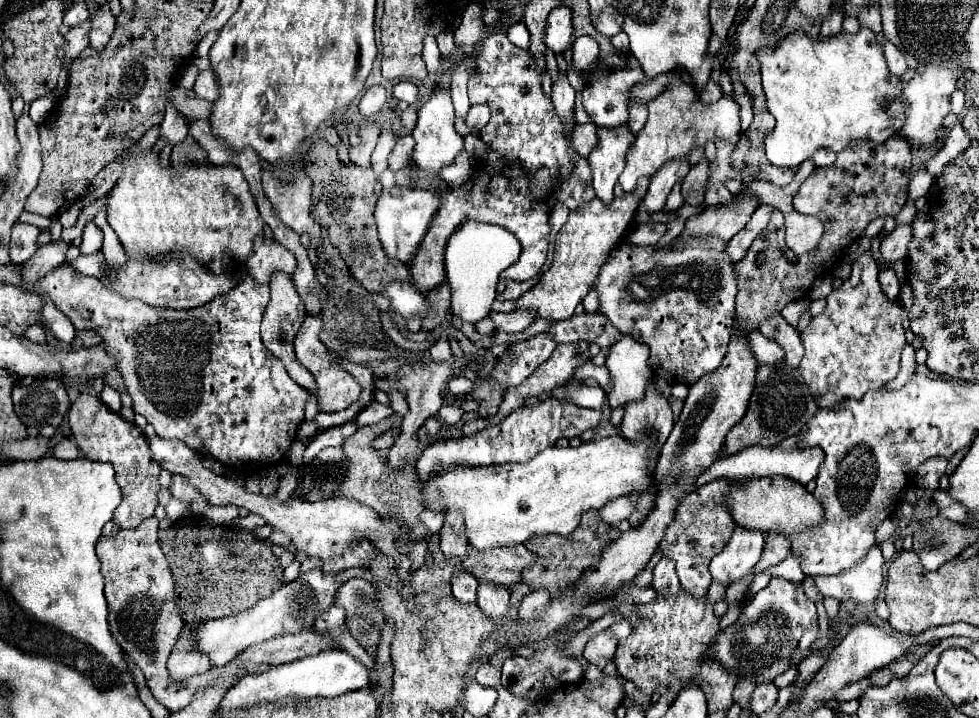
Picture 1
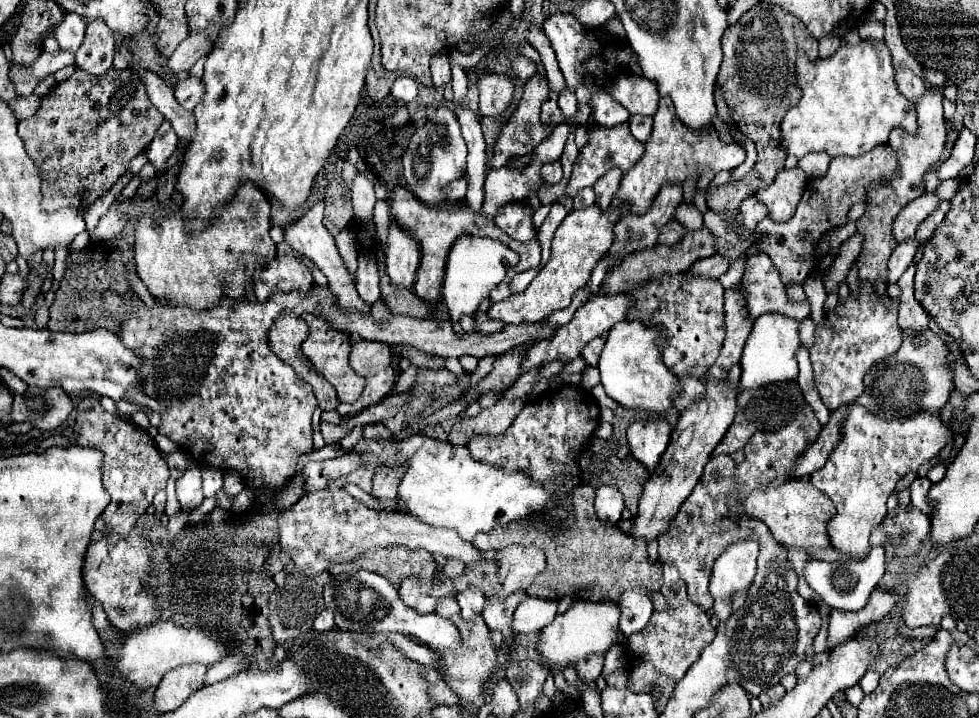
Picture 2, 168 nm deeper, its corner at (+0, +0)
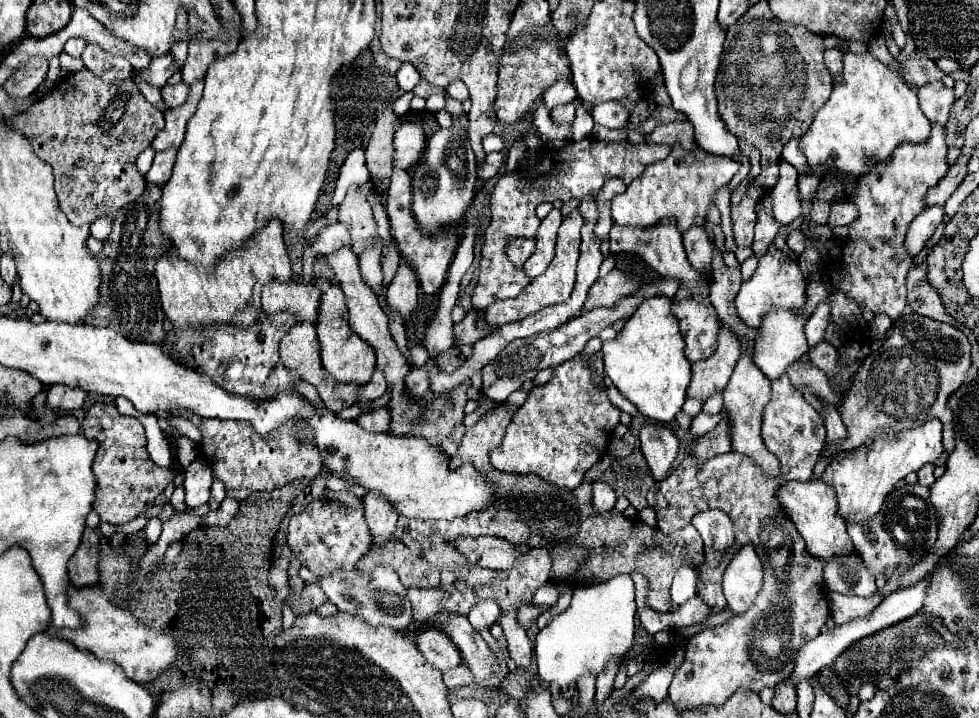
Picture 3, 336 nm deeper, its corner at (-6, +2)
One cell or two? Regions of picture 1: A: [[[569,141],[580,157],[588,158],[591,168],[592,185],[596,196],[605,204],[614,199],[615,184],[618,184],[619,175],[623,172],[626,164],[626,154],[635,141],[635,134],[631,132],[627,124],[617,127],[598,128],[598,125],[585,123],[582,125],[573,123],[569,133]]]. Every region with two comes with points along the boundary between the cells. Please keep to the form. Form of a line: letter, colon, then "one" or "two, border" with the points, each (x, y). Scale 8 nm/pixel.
A: two, border (598, 128), (596, 131), (597, 144), (590, 151), (588, 157)

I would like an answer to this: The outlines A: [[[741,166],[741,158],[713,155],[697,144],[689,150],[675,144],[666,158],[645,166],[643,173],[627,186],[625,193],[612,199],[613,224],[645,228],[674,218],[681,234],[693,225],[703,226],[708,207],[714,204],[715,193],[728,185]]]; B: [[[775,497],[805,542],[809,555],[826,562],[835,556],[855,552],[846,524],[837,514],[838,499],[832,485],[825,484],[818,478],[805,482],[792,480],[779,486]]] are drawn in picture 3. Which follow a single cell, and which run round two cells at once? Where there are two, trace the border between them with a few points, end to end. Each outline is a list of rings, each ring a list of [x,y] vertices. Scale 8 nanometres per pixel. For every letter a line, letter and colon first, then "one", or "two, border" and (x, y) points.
A: one
B: one

